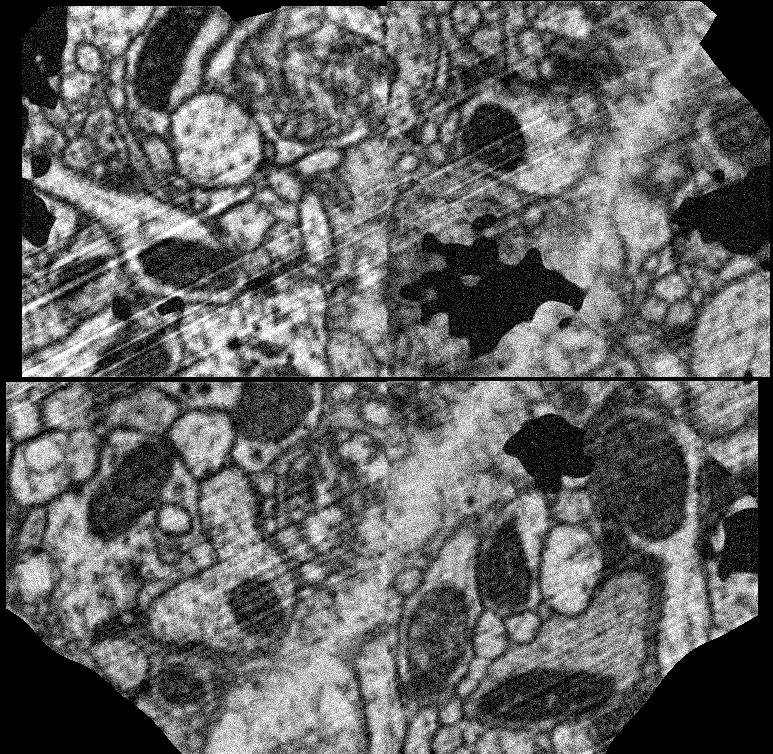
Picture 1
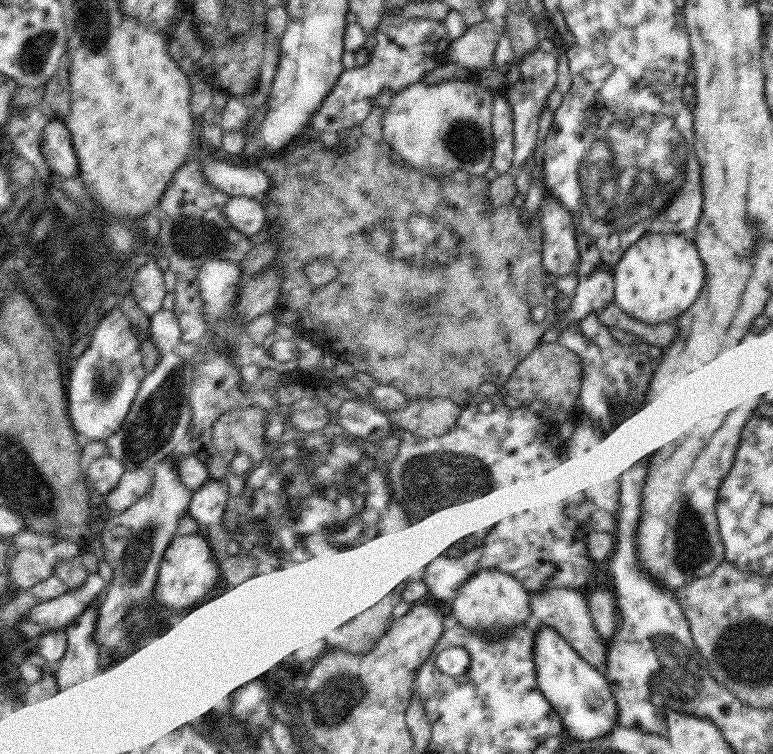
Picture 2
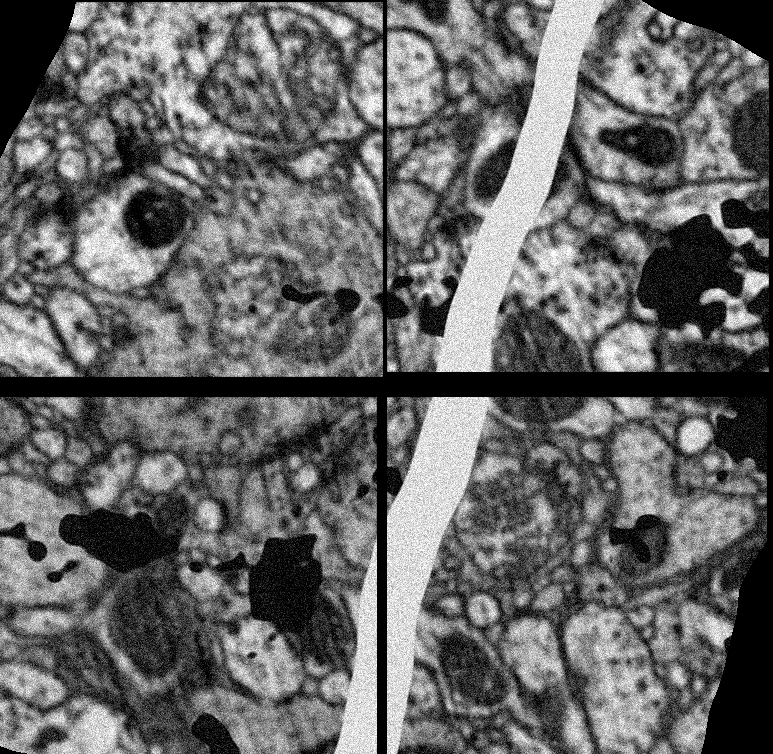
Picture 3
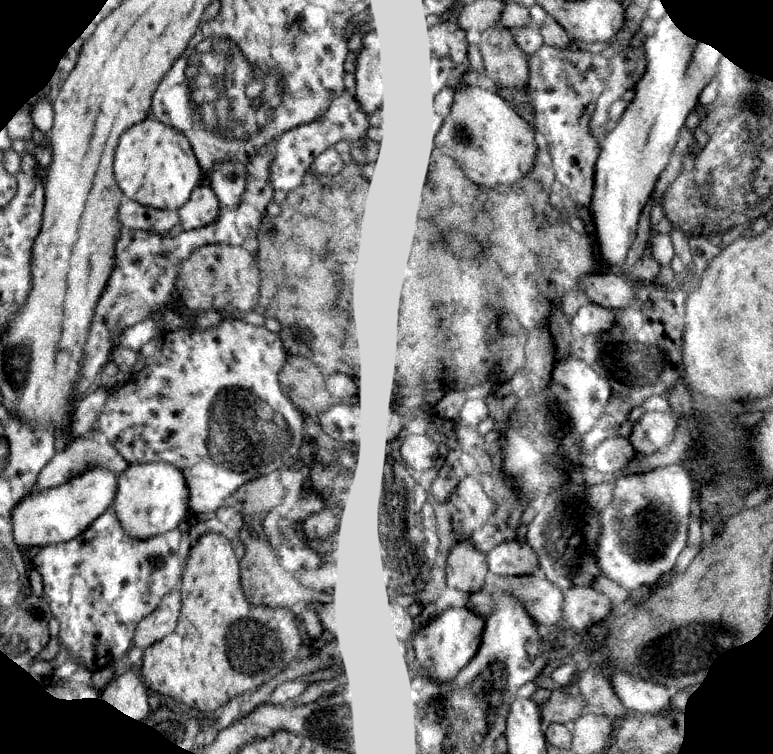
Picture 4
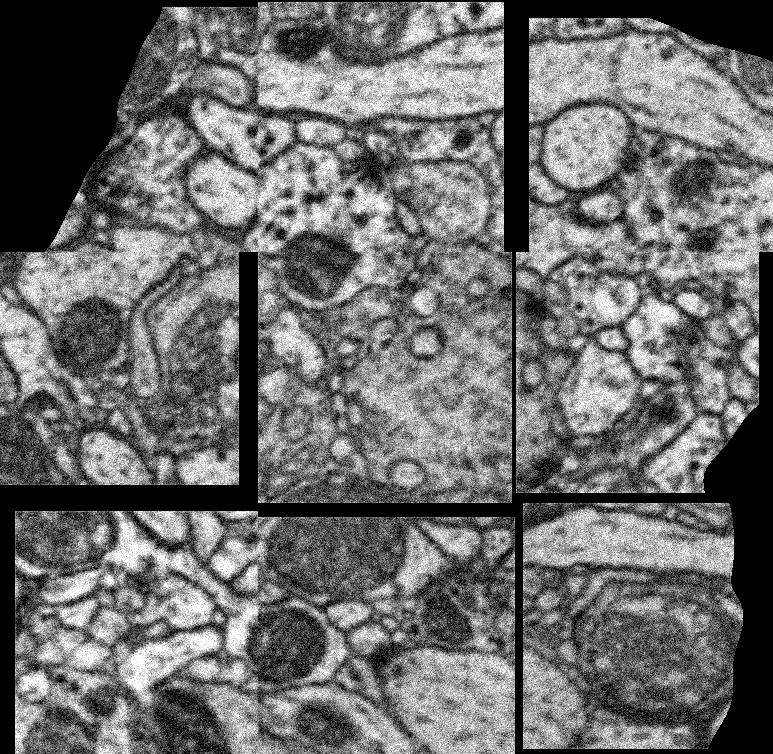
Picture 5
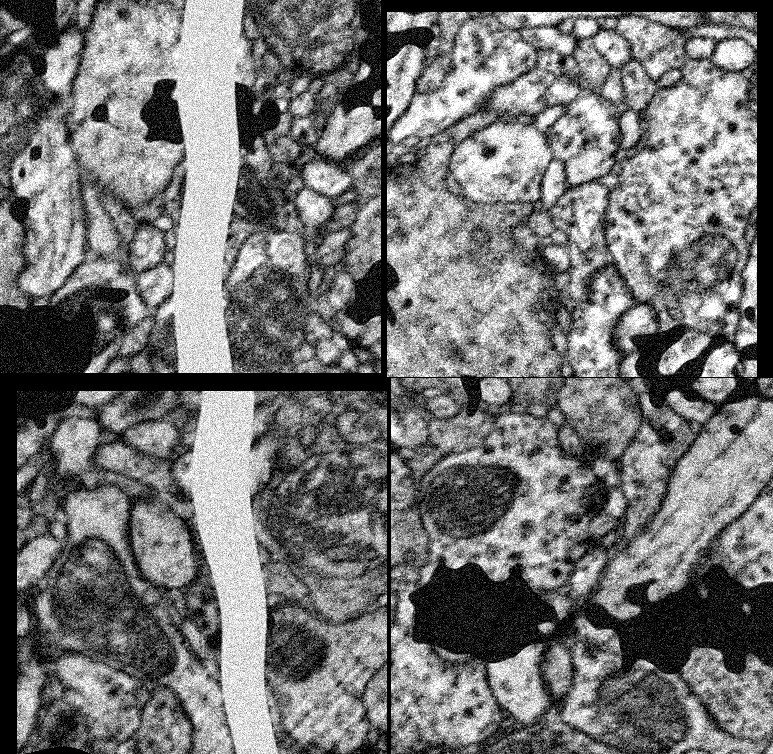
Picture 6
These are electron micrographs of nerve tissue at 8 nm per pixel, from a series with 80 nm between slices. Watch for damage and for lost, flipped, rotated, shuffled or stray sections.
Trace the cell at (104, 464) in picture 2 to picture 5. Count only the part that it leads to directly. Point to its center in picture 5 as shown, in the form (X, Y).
(183, 604)

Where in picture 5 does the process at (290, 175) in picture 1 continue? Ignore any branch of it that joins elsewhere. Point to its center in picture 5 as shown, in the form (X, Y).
(542, 188)

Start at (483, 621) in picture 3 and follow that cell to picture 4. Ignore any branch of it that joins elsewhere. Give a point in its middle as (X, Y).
(465, 568)

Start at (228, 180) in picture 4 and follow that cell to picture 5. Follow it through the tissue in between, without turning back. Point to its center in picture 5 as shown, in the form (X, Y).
(602, 205)

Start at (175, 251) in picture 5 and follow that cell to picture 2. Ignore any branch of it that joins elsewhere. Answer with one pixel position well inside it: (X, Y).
(417, 718)

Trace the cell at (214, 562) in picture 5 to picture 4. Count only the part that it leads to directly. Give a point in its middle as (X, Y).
(515, 557)

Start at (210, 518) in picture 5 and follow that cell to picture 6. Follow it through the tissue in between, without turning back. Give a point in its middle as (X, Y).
(154, 472)

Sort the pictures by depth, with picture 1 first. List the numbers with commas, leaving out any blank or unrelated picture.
1, 3, 2, 4, 6, 5

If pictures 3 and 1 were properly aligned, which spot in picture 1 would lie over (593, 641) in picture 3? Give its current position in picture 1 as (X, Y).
(319, 696)

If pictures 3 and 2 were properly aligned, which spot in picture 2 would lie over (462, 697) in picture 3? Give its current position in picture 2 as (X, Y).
(121, 530)

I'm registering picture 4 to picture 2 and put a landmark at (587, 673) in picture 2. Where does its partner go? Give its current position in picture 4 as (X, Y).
(50, 491)

